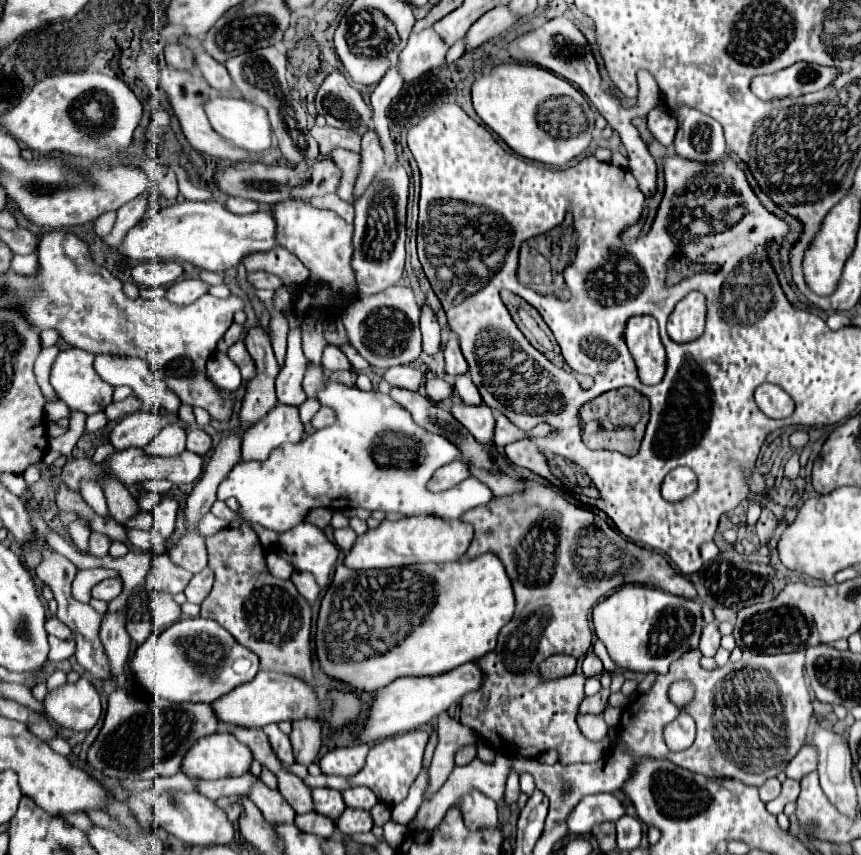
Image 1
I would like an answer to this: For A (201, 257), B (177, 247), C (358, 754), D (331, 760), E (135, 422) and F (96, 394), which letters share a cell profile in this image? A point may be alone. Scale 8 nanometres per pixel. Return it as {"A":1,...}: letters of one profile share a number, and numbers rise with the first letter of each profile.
{"A":1,"B":1,"C":2,"D":2,"E":3,"F":4}

